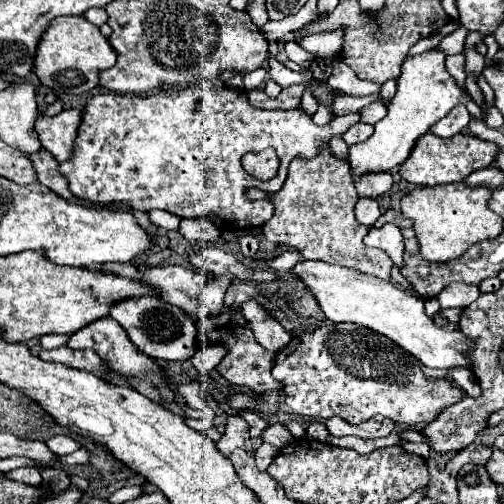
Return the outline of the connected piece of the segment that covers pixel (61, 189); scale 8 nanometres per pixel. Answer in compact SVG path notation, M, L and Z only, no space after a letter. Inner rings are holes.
M42 151L42 153L38 153L38 155L30 155L30 159L34 161L34 167L36 167L36 171L38 171L38 181L40 181L42 185L50 187L54 193L58 193L60 197L64 197L64 199L70 201L70 203L78 203L78 205L102 209L102 207L96 205L96 203L90 203L90 201L84 201L84 199L78 199L78 197L70 195L68 181L66 181L66 177L60 173L60 163L54 159L54 155L50 155L48 151Z

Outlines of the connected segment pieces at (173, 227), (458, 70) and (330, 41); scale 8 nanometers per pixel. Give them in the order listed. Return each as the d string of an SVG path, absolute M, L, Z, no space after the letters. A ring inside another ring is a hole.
M154 209L148 213L150 215L150 221L160 227L160 229L166 229L166 231L178 231L178 225L180 225L180 217L178 215L172 215L168 211L160 211L160 209Z
M450 55L446 57L446 69L450 71L450 75L456 79L458 85L464 85L464 71L462 71L462 55Z
M324 31L324 33L314 33L306 35L300 39L300 47L312 53L314 57L320 59L332 59L334 55L342 53L342 41L344 41L344 31Z

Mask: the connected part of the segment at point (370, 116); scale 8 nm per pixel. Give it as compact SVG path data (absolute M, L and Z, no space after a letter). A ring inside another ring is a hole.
M374 102L360 111L360 121L375 125L376 122L381 120L387 114L387 108L382 102Z

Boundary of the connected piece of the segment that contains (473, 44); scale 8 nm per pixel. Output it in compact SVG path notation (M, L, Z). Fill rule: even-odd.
M470 31L466 41L464 41L464 51L462 51L462 55L464 55L464 71L466 71L466 75L472 75L474 81L478 81L478 77L482 75L482 71L486 67L484 57L476 51L478 43L482 43L484 37L486 35L482 35L478 31Z

